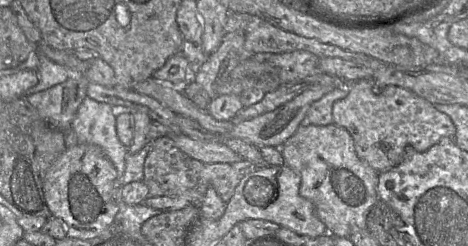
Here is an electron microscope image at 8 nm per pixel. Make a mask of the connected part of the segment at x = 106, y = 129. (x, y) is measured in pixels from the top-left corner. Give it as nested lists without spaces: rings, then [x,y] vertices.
[[[86,97],[77,110],[71,128],[75,131],[79,144],[92,144],[102,149],[116,168],[114,186],[121,188],[127,147],[117,136],[117,112],[118,110],[109,104]]]

